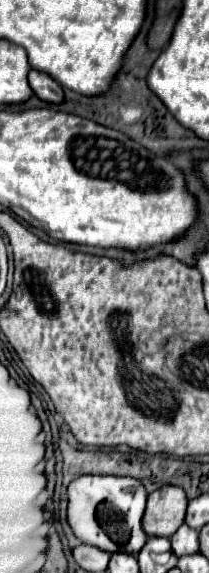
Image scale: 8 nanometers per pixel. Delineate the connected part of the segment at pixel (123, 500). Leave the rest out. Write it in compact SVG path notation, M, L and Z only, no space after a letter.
M81 475L67 487L67 523L75 537L87 545L105 551L137 553L145 545L141 517L145 511L147 491L133 477L119 475Z

